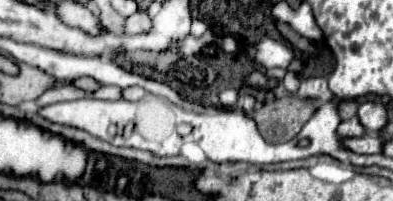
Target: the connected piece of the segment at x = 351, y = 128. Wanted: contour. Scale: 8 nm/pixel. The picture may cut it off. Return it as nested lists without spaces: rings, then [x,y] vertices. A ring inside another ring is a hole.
[[[355,115],[355,117],[351,117],[349,121],[343,121],[341,125],[339,125],[339,135],[343,137],[343,139],[351,139],[351,137],[363,137],[367,131],[363,129],[363,125],[359,123],[359,117]]]

